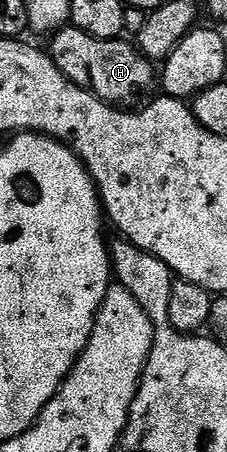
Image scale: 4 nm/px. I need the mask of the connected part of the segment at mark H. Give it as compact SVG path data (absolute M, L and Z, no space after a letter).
M67 25L51 35L50 56L54 64L69 80L97 94L109 104L132 104L139 94L154 86L154 66L131 41L105 40L82 32L74 25Z

